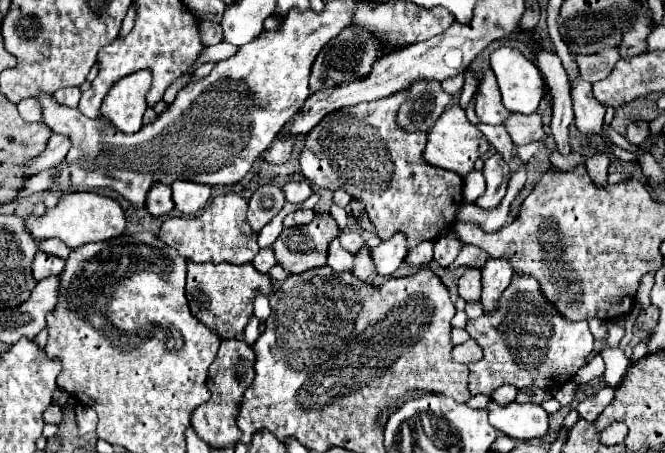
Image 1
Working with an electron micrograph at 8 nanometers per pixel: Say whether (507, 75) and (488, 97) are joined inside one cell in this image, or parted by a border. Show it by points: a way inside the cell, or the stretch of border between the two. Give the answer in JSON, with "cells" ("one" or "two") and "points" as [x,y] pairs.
{"cells":"two","points":[[490,68],[493,71],[493,74],[496,76],[498,82],[499,92],[501,93],[502,105],[505,107],[505,110],[511,111],[511,113]]}

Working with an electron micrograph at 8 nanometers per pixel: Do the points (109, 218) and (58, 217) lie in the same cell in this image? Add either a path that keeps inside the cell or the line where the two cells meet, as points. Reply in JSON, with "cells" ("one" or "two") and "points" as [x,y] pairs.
{"cells":"one","points":[[84,224]]}

